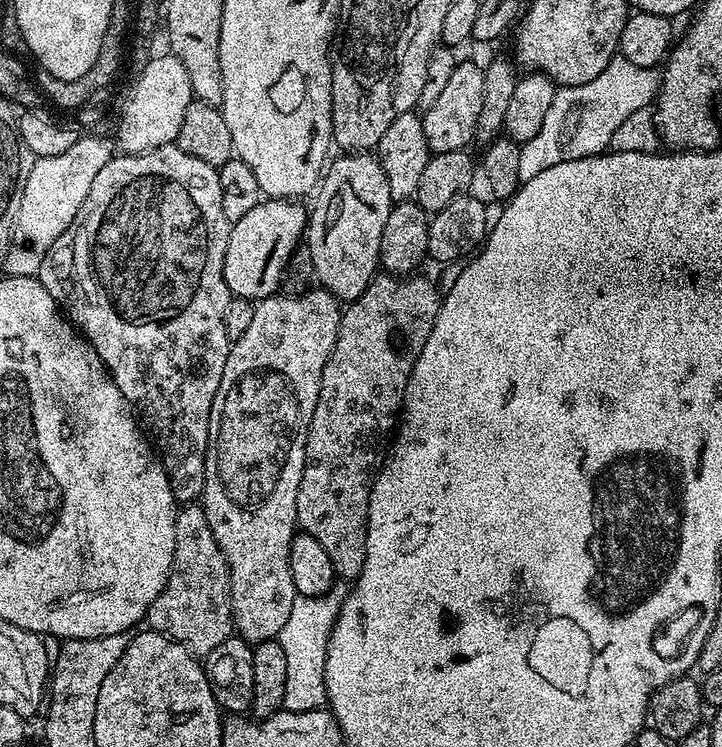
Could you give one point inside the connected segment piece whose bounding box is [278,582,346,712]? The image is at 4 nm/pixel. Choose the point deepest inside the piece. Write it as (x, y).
(304, 639)

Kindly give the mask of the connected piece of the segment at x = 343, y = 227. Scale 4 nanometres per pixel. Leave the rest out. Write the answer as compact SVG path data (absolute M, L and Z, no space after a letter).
M340 154L337 157L323 173L318 191L315 193L316 205L311 205L310 208L306 246L314 262L319 287L325 288L341 302L351 302L360 297L381 267L382 230L386 230L386 218L390 218L394 201L390 194L390 182L386 182L386 174L375 155Z

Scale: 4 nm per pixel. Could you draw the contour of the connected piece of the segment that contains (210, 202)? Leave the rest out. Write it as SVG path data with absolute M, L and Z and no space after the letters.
M175 143L161 148L152 148L148 152L116 154L98 170L94 182L90 182L90 194L86 194L86 202L78 210L74 222L50 246L46 258L42 258L42 266L38 279L42 286L60 305L65 317L71 320L81 336L96 351L98 358L106 366L106 370L114 378L118 390L127 398L129 404L138 413L139 423L143 431L150 437L154 451L166 470L166 478L170 482L170 490L174 494L177 505L183 506L199 501L204 494L206 466L204 455L208 449L208 431L210 430L210 406L214 406L214 394L218 394L218 386L222 382L222 370L226 370L226 358L230 341L226 334L226 306L233 295L228 291L224 277L224 259L228 245L230 221L222 214L222 186L220 173L211 168L202 158L194 158L194 154L186 154L186 150L176 147Z

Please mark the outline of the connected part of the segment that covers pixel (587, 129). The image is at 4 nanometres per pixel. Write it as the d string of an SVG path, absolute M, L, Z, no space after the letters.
M619 54L594 78L594 82L586 82L582 86L570 86L569 88L557 87L554 94L554 103L550 110L546 110L546 118L542 118L542 126L530 142L520 145L518 154L518 178L520 181L529 180L542 174L542 170L550 170L550 166L558 166L558 162L574 162L578 158L587 156L598 156L609 151L609 144L614 135L614 130L622 125L622 122L637 113L638 110L649 107L655 101L660 91L662 72L659 67L655 68L633 68L626 58Z

